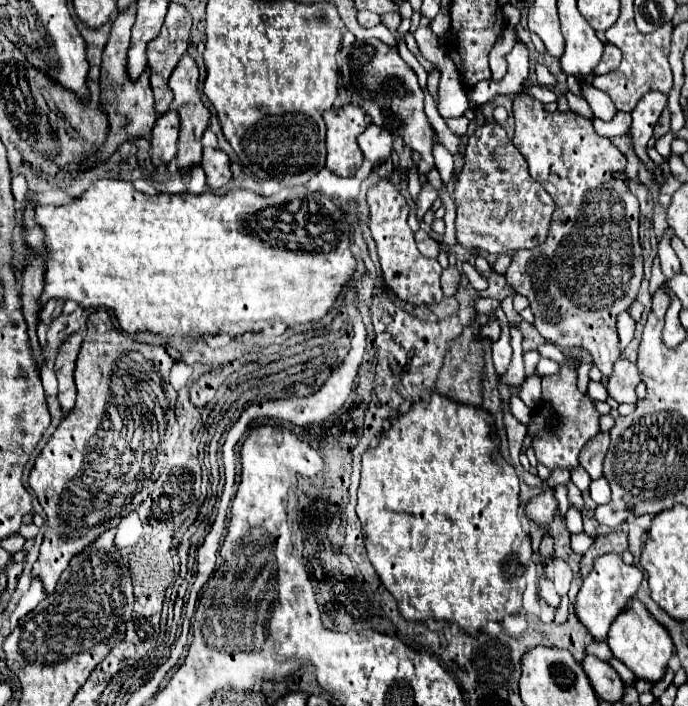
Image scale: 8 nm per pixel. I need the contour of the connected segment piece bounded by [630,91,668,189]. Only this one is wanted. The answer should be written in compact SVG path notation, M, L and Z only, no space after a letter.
M652 91L652 93L646 93L638 105L634 107L632 111L632 125L630 125L630 137L632 137L632 147L634 147L634 153L638 155L638 159L648 167L650 175L652 175L652 181L654 185L660 189L664 183L666 183L666 177L664 177L664 171L660 169L658 163L654 163L648 153L646 153L646 145L652 137L652 129L662 113L662 109L666 107L668 103L668 97L664 93L658 93L658 91Z

